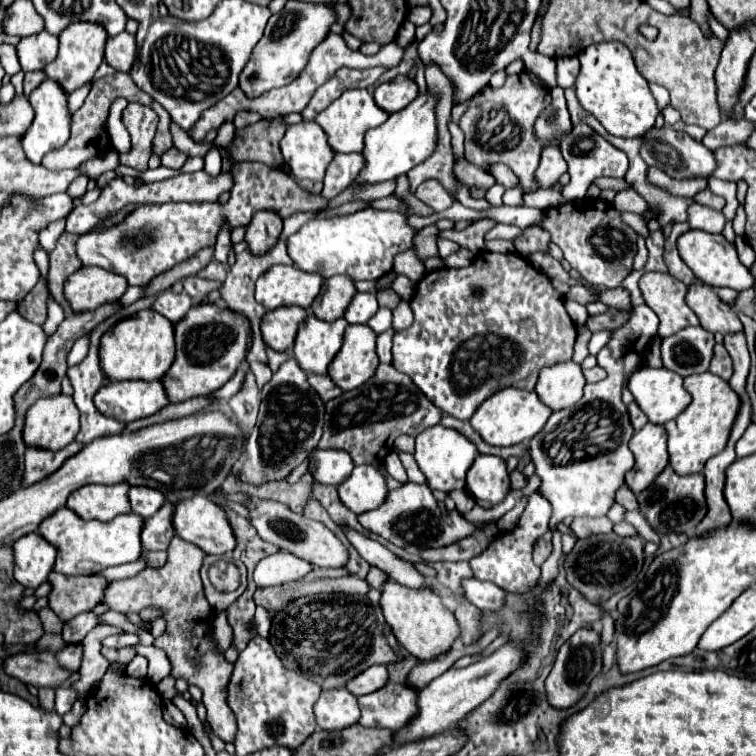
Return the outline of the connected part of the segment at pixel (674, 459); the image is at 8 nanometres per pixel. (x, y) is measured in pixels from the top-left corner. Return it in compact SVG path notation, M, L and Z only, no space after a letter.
M712 372L684 378L684 388L692 394L692 404L680 416L666 422L664 428L668 432L670 466L676 474L694 474L702 472L708 458L720 454L726 448L732 424L736 422L736 412L740 412L740 396L732 392L728 382L720 380Z

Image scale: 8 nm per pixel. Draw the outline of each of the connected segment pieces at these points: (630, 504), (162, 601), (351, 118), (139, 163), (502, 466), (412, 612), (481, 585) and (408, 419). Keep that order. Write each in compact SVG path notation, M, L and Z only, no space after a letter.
M622 486L616 494L616 502L622 504L626 510L636 510L636 494L632 494L632 490L628 486Z
M174 536L168 546L168 560L160 568L144 568L140 574L124 580L114 580L104 588L104 600L102 604L110 610L116 610L120 614L136 612L140 614L144 608L156 608L162 612L162 618L166 620L166 630L154 638L154 646L164 650L170 664L172 664L172 676L184 678L188 684L194 684L202 690L204 706L208 710L208 722L212 730L224 740L234 742L236 734L236 718L232 710L226 704L226 684L232 674L232 664L224 658L224 654L218 650L218 644L214 640L214 616L216 612L210 608L202 580L200 580L200 568L206 552L200 552L194 544L188 544L186 540L180 540L180 536Z
M348 90L338 100L334 100L326 110L322 110L314 122L318 122L328 134L328 144L336 152L362 152L364 150L364 134L370 128L380 126L388 120L388 112L384 112L372 98L368 90Z
M130 102L122 112L122 122L132 136L132 150L128 154L120 154L120 162L124 166L146 170L150 158L150 144L158 124L156 112L152 108Z
M478 454L466 476L466 488L482 508L500 504L510 492L506 462L498 456Z
M386 580L382 584L382 596L380 596L380 606L384 612L386 622L390 624L396 640L414 656L422 660L430 660L436 656L446 654L452 644L456 642L460 628L456 624L454 614L442 604L440 596L434 594L432 588L422 588L414 590L404 584L396 584L396 580Z
M464 578L462 590L464 590L464 598L472 602L476 608L480 608L482 612L500 610L504 604L504 590L498 588L496 584L488 584L476 578Z
M380 364L376 374L366 384L350 392L342 392L338 398L326 402L324 436L318 442L318 448L340 448L350 452L355 465L376 466L376 462L380 462L388 454L396 436L408 432L416 436L422 430L436 426L440 418L442 412L416 388L410 376L398 372L396 368L392 368L392 364Z

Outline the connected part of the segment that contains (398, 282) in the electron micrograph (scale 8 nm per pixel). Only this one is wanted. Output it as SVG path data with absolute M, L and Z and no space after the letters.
M400 274L390 282L390 288L396 290L396 292L402 296L402 300L410 300L412 294L414 294L412 282L410 282L406 276L400 276Z

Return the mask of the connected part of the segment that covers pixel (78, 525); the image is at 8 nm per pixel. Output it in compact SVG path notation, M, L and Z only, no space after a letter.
M60 508L54 516L48 516L40 524L38 534L42 534L48 542L52 542L58 548L54 570L66 576L80 576L80 574L94 574L108 566L138 560L142 554L140 528L144 528L144 518L136 516L134 512L120 514L110 522L100 522L100 520L82 520L70 508Z

